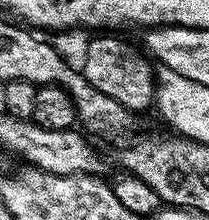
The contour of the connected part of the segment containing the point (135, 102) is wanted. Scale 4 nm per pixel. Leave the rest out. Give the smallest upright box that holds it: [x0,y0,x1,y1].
[83,33,157,113]

